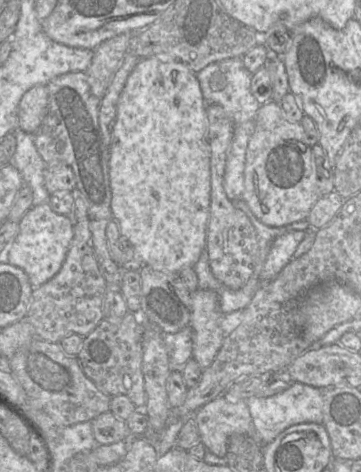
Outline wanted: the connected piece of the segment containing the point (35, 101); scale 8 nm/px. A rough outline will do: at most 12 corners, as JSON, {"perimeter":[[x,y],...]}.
{"perimeter":[[46,85],[30,88],[18,110],[18,127],[34,134],[48,112]]}

